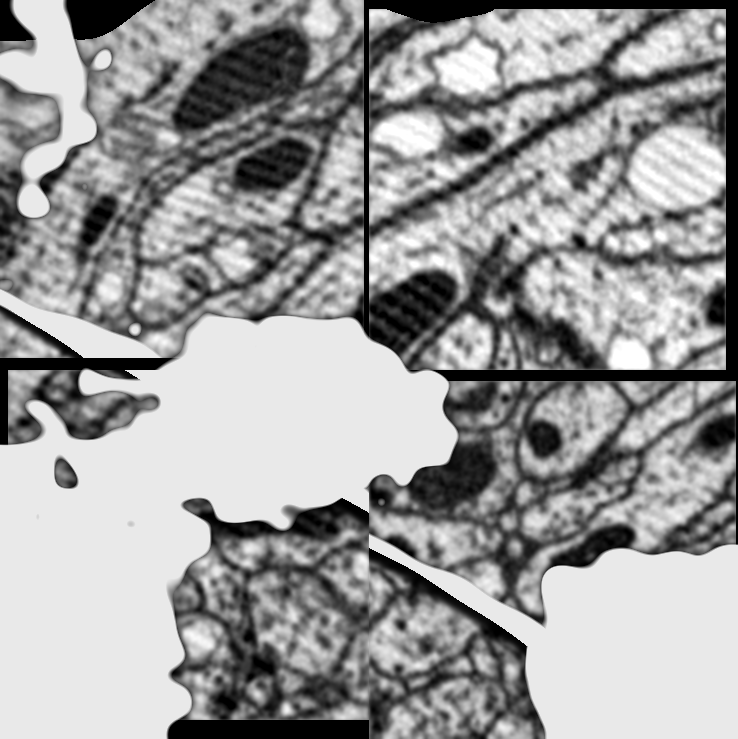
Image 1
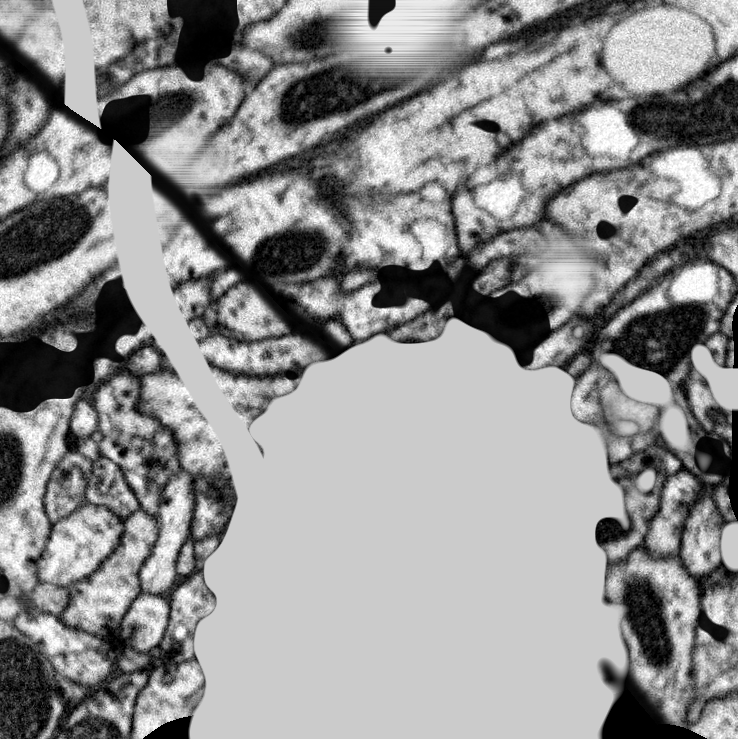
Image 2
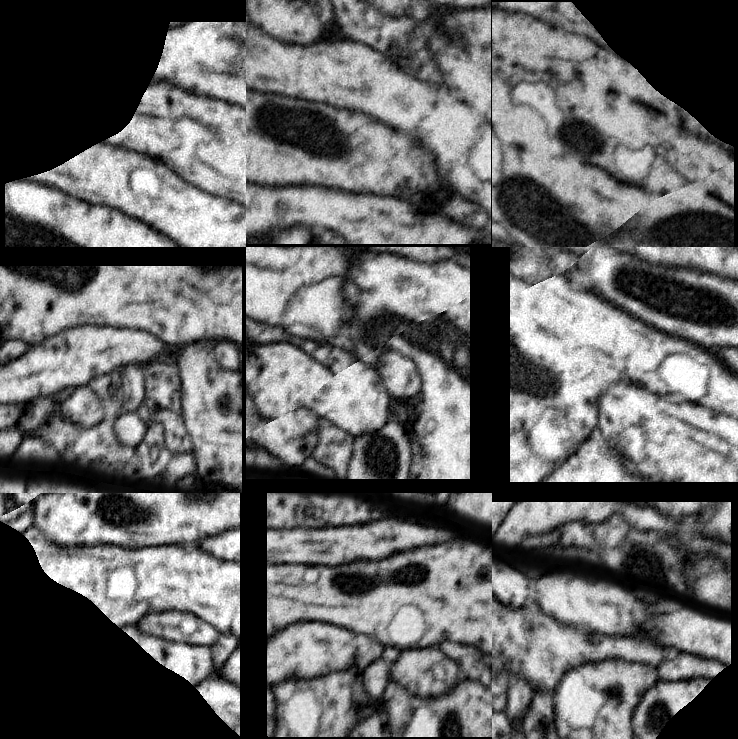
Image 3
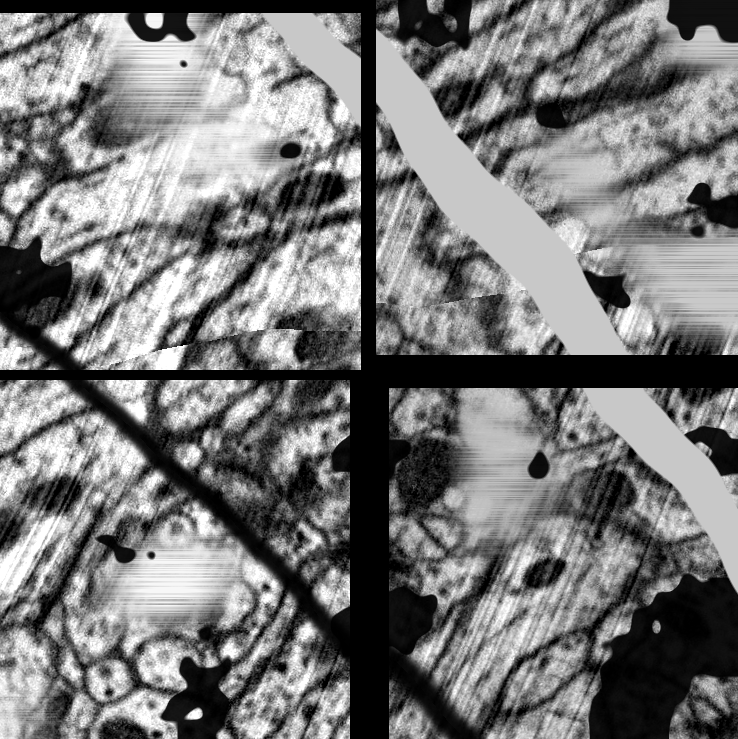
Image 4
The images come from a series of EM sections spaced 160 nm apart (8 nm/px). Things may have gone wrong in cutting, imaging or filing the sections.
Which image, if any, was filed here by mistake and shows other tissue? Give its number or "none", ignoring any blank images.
none

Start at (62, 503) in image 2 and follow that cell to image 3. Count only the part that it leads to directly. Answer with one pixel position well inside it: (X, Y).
(81, 407)

